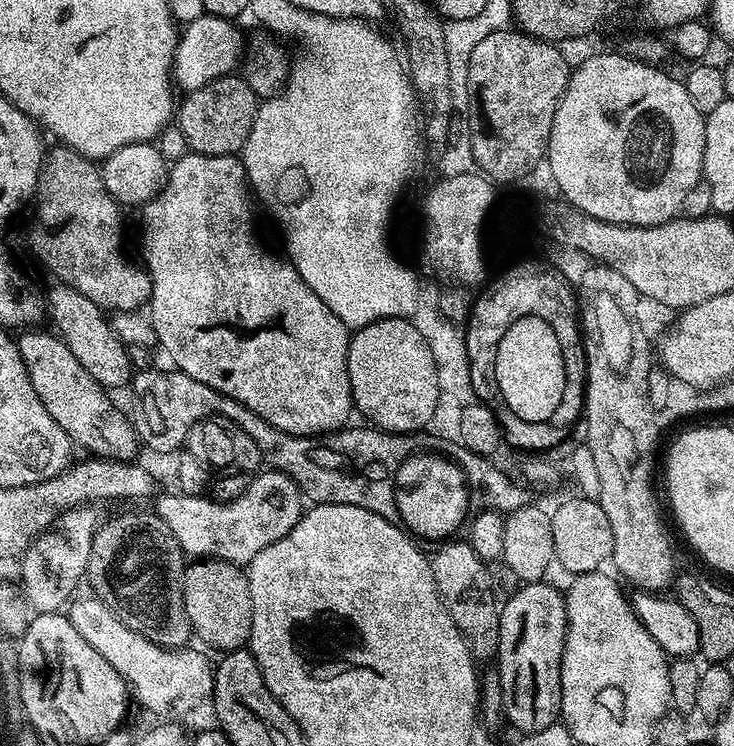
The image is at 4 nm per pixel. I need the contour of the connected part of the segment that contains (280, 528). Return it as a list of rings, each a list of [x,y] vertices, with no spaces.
[[[264,470],[255,475],[250,488],[242,496],[232,501],[219,502],[208,496],[179,492],[161,493],[155,499],[154,510],[189,557],[220,559],[246,566],[262,549],[284,537],[297,524],[302,515],[300,500],[299,488],[288,475]]]

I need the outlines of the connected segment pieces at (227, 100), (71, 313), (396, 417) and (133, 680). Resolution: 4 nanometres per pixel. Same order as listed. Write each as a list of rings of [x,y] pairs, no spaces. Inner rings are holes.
[[[239,74],[222,75],[216,80],[189,91],[185,100],[178,104],[178,123],[182,134],[186,134],[189,149],[198,156],[236,156],[243,153],[246,138],[250,138],[250,130],[254,126],[254,118],[258,107],[258,98],[250,86],[246,86],[243,76]]]
[[[55,286],[46,292],[46,312],[52,316],[51,327],[55,329],[66,346],[70,346],[70,354],[82,362],[86,374],[94,378],[105,390],[127,385],[134,375],[134,369],[128,357],[128,345],[120,338],[115,327],[108,325],[109,317],[105,309],[99,308],[90,298],[78,294],[78,290]]]
[[[399,316],[355,329],[348,341],[348,377],[352,403],[369,425],[393,434],[427,429],[438,403],[433,355],[411,319]]]
[[[95,598],[80,600],[66,612],[68,621],[118,670],[121,678],[128,683],[131,695],[156,718],[184,718],[188,713],[197,711],[200,703],[207,701],[212,694],[213,661],[207,660],[192,646],[182,648],[164,648],[150,642],[144,636],[138,636],[116,617],[111,608]]]

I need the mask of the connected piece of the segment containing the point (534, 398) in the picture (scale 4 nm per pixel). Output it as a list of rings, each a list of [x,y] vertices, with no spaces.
[[[527,316],[526,318],[518,318],[518,322],[514,322],[502,335],[502,340],[498,342],[497,348],[497,362],[496,362],[496,378],[497,378],[497,390],[499,397],[503,401],[505,407],[509,408],[522,422],[532,422],[546,424],[549,423],[555,417],[558,410],[558,402],[562,402],[562,390],[566,390],[566,378],[569,376],[569,369],[564,369],[566,365],[566,359],[563,354],[559,353],[559,349],[556,349],[555,336],[552,333],[550,325],[537,316]]]

